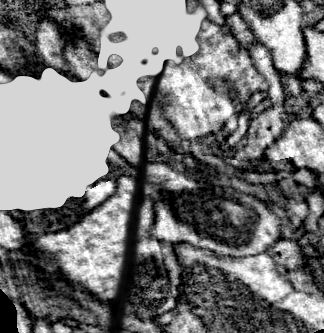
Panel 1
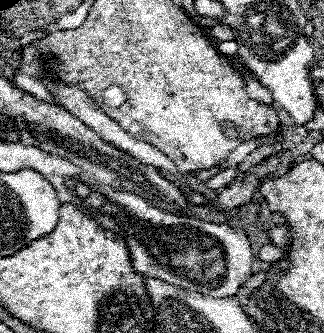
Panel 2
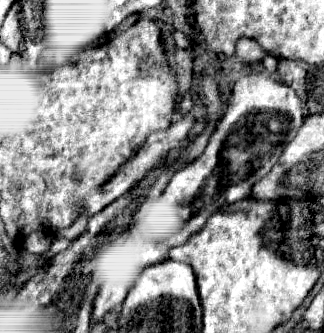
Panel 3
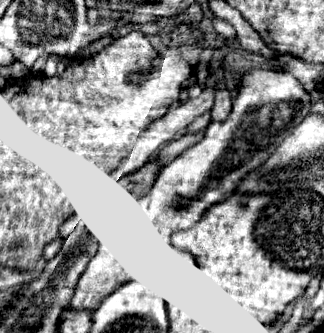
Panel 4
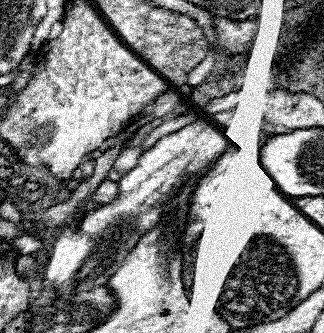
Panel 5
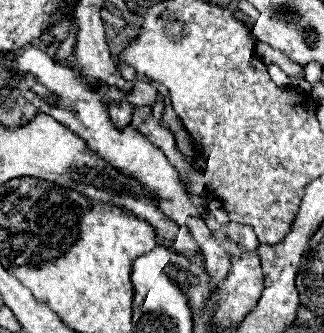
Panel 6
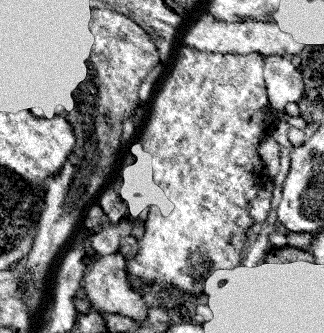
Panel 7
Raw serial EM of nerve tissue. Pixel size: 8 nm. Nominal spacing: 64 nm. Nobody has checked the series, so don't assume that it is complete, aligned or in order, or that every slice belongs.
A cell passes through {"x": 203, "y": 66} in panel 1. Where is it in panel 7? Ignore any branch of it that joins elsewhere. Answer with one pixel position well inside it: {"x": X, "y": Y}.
{"x": 192, "y": 119}

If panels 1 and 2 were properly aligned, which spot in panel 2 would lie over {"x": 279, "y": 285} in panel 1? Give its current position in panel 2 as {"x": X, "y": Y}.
{"x": 244, "y": 324}

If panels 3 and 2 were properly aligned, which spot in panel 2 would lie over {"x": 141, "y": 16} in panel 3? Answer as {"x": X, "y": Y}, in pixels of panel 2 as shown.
{"x": 284, "y": 115}

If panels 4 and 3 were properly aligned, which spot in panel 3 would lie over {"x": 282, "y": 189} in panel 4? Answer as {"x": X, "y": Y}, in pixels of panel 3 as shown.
{"x": 281, "y": 199}

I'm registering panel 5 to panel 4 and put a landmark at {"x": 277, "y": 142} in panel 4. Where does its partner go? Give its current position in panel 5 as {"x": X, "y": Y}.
{"x": 133, "y": 251}

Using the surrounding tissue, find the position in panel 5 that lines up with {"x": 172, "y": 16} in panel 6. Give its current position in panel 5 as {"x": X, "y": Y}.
{"x": 23, "y": 143}

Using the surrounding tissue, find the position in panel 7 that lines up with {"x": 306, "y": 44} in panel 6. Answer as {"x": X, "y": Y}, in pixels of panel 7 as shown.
{"x": 313, "y": 164}

